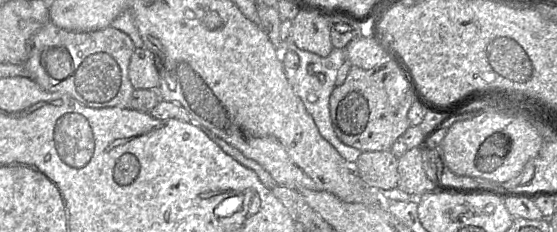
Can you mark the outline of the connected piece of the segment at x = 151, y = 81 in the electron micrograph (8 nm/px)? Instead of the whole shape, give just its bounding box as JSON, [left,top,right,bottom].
[129,49,160,89]

